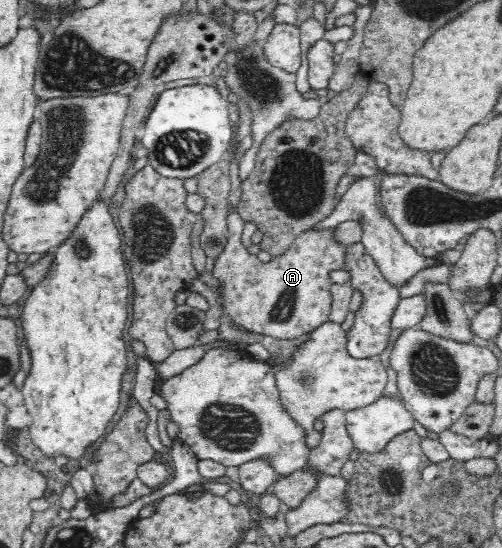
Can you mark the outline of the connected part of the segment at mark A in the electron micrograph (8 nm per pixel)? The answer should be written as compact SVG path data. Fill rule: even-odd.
M237 213L227 215L228 243L218 260L215 260L213 277L218 279L223 290L223 304L225 313L232 319L232 323L247 332L269 335L276 339L294 339L302 334L311 332L323 323L330 322L333 295L330 279L332 271L344 269L347 246L338 242L336 231L338 227L312 229L297 235L290 247L278 257L272 258L268 263L262 263L257 255L250 253L240 240L244 231L244 221Z

